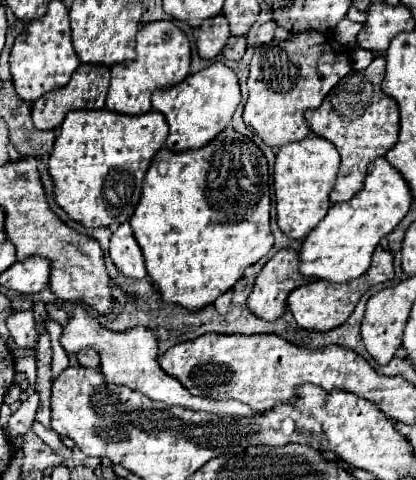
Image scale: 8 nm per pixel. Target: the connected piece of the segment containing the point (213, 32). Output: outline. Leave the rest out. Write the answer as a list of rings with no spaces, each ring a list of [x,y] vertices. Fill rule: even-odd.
[[[215,16],[211,20],[205,20],[203,26],[199,28],[199,38],[197,38],[197,52],[201,58],[209,60],[221,54],[223,46],[227,44],[229,38],[229,28],[227,28],[227,18],[225,16]]]

